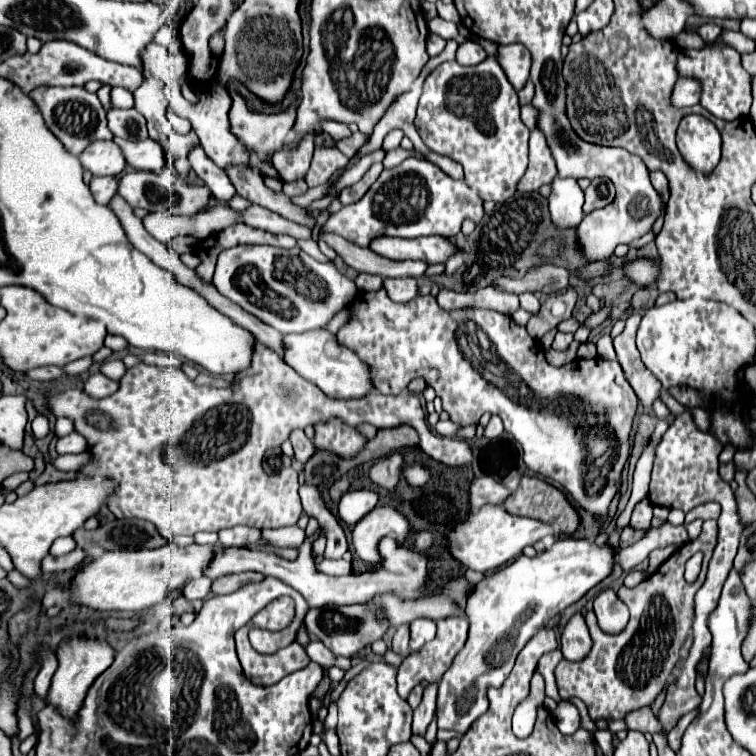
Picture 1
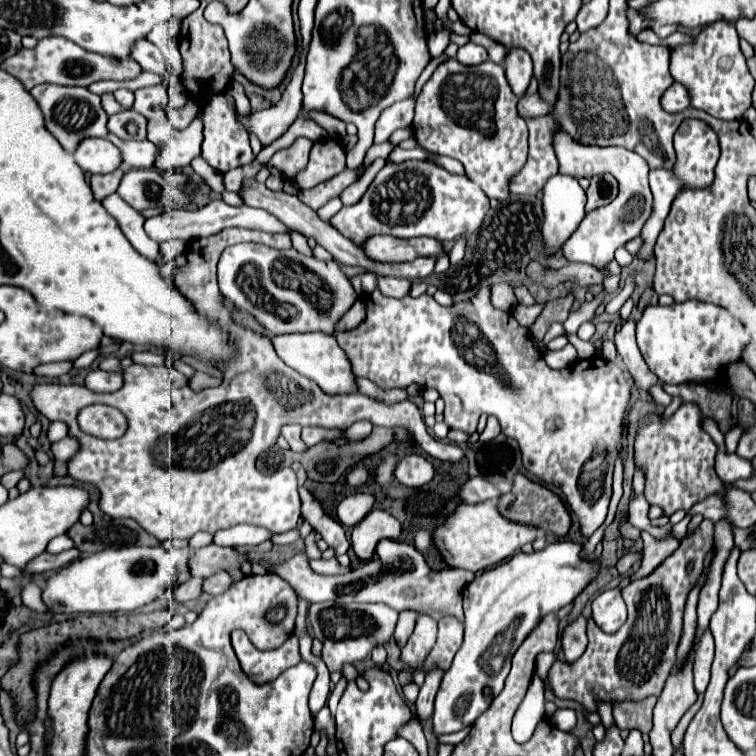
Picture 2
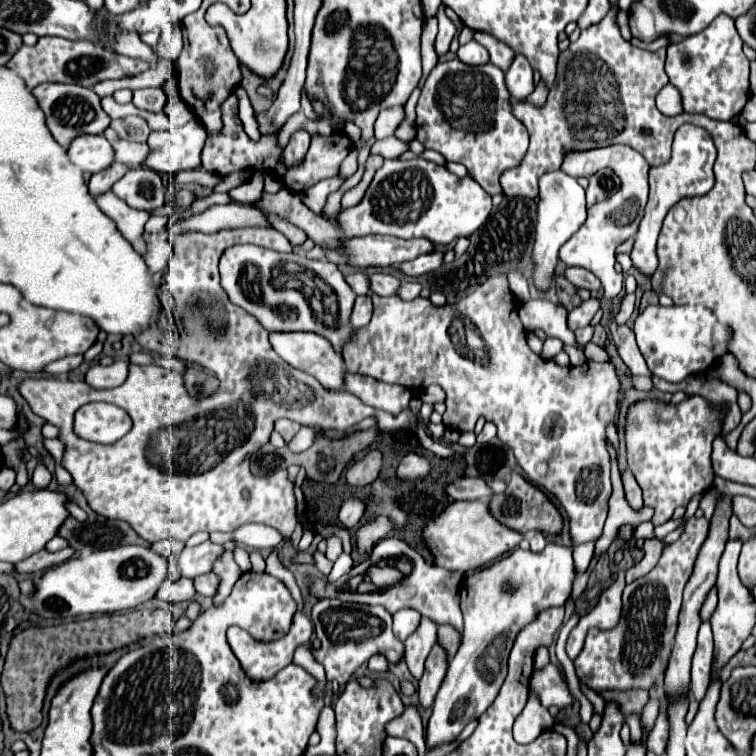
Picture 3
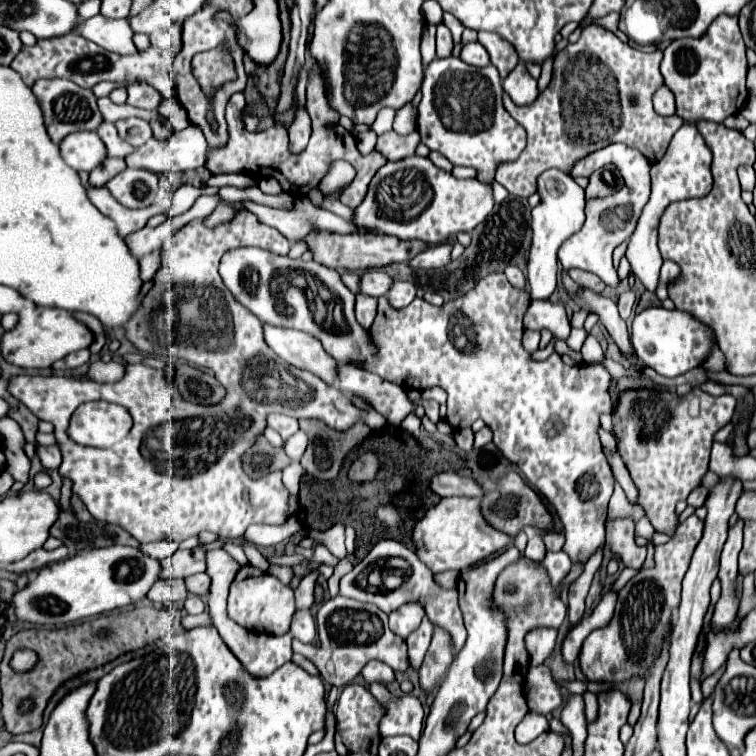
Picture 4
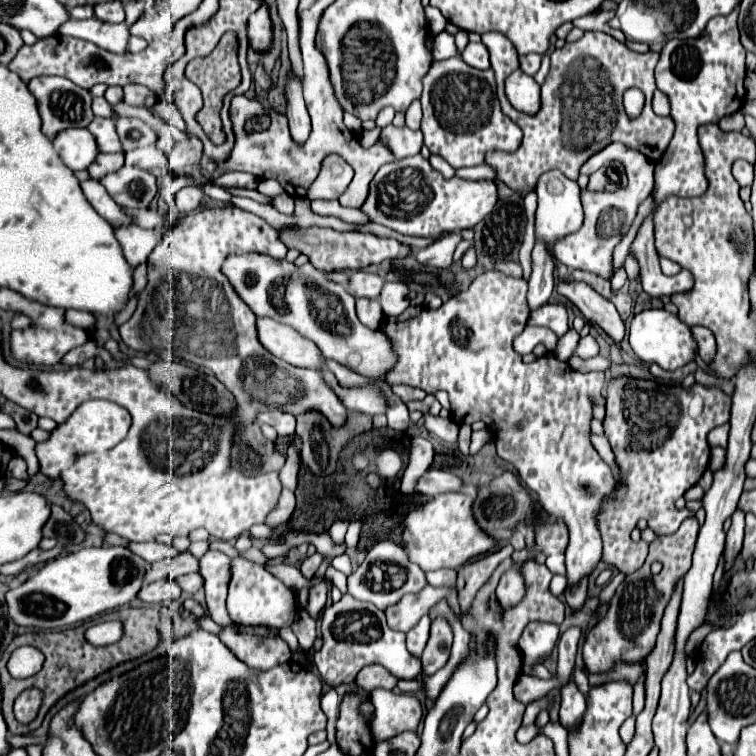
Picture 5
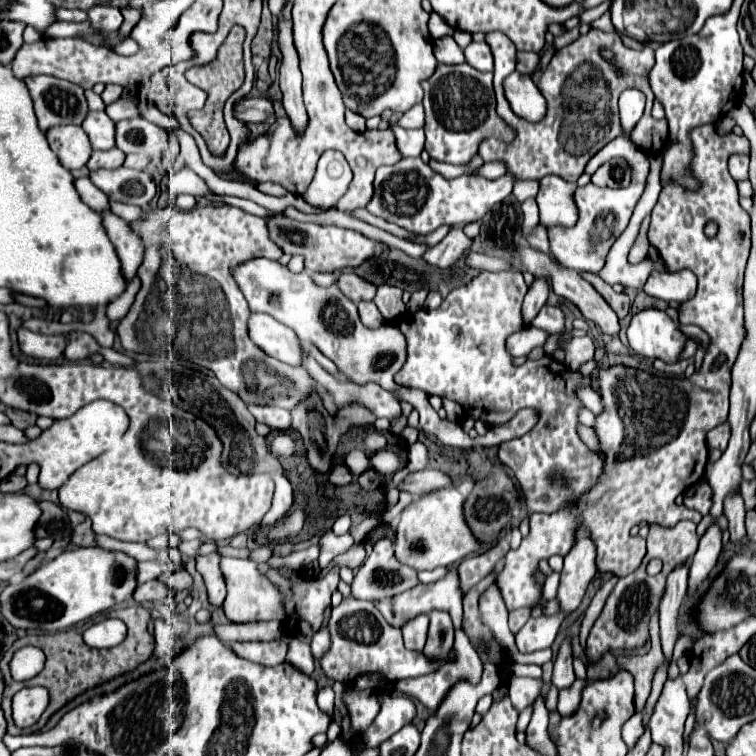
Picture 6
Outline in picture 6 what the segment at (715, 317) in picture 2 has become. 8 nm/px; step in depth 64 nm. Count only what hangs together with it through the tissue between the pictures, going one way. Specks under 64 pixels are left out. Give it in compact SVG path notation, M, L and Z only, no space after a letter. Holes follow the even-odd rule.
M650 308L632 316L628 326L630 348L644 358L676 364L686 346L686 334L662 310Z

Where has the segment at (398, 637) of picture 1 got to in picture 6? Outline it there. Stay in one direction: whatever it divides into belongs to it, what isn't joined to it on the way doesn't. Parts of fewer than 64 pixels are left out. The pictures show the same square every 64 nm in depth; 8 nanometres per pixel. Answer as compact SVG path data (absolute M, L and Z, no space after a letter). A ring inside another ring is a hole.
M456 566L450 568L448 576L434 582L434 584L420 584L414 590L402 592L394 598L382 600L382 602L374 602L374 606L382 612L382 616L392 624L402 628L406 622L410 622L410 618L416 618L418 614L430 614L430 610L446 610L452 616L454 628L460 628L462 624L462 592L460 592L460 584L458 584L458 574L456 574Z

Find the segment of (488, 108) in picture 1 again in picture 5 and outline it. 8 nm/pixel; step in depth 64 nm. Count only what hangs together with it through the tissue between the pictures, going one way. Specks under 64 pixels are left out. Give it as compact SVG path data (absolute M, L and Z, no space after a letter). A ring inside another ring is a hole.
M462 58L434 60L422 90L422 134L432 154L440 154L454 168L478 166L488 152L514 152L522 144L522 130L498 106L494 70L478 70Z

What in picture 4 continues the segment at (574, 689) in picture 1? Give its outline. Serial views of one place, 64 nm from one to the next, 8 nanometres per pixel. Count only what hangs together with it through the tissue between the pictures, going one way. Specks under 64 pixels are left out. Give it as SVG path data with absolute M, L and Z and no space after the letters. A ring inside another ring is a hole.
M692 514L686 518L670 542L656 546L656 566L642 570L620 590L620 602L612 622L590 632L582 644L580 670L588 682L624 682L630 678L646 678L650 662L658 658L658 650L662 650L666 634L672 632L672 612L678 608L682 578L690 566L694 546L698 546L698 538L702 538L702 526L704 522L698 516ZM546 664L532 666L528 670L528 708L538 714L550 714L552 710L560 708L564 704L564 696L560 686L554 682L552 672Z

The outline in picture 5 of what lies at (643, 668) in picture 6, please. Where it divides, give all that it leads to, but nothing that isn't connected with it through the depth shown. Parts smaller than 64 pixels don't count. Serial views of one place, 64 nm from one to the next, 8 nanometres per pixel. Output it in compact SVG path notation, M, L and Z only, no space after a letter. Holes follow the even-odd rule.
M640 680L634 688L634 710L632 710L632 716L638 716L644 708L644 680Z

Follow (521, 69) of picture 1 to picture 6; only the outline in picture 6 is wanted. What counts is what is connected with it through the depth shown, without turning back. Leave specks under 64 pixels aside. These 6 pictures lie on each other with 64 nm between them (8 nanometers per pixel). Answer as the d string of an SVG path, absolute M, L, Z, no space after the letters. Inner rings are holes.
M512 72L504 80L504 92L506 92L506 100L510 102L510 108L520 118L526 118L530 122L538 122L544 118L546 100L530 76Z

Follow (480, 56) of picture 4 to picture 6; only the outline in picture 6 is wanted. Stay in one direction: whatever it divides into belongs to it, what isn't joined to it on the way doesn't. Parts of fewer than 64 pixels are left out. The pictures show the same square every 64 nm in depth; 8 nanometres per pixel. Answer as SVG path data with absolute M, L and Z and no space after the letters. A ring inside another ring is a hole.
M470 42L464 48L466 62L480 72L492 72L492 54L486 42Z

